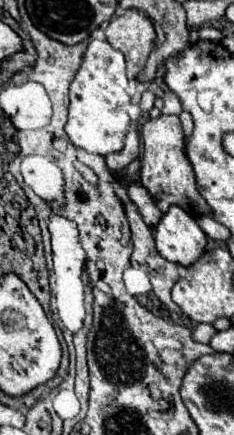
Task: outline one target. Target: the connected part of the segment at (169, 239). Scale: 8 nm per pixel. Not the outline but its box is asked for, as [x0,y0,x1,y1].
[154,206,208,266]

